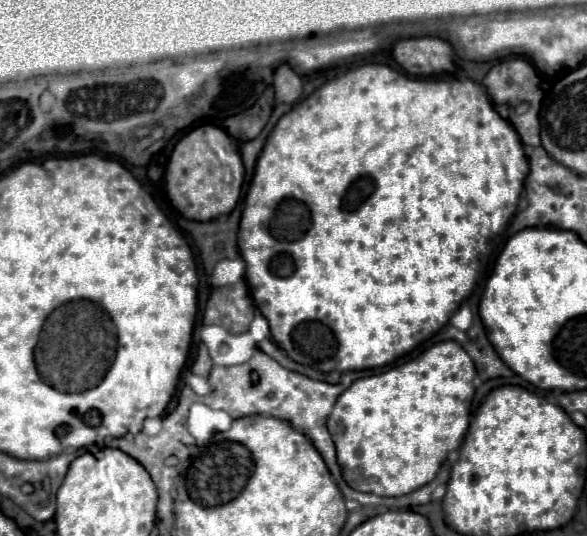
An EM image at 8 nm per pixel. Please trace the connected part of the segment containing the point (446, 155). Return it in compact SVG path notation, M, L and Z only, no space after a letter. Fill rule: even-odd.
M364 64L360 68L354 68L350 72L346 72L344 76L340 78L334 78L330 82L326 82L324 86L320 86L316 92L312 92L306 100L302 100L298 106L294 106L288 114L284 114L278 124L274 126L272 134L268 136L266 144L264 144L264 150L256 162L256 172L254 172L254 178L252 178L252 184L248 188L248 194L246 194L244 200L244 210L242 210L242 216L240 220L240 232L238 232L238 248L240 248L240 254L244 258L246 266L246 282L248 282L248 288L250 288L250 294L254 298L254 304L256 308L260 308L262 316L268 320L270 324L270 334L272 334L272 340L286 350L286 354L304 364L304 366L314 366L322 372L330 372L330 370L340 370L340 372L348 372L348 370L364 370L370 368L376 368L376 366L384 366L388 362L392 362L396 356L400 354L408 354L410 350L414 350L418 344L422 344L424 340L428 340L432 335L436 334L450 318L452 314L460 308L460 304L470 296L474 284L476 284L476 278L478 278L478 272L484 268L484 256L486 252L497 249L492 245L498 246L499 236L502 235L508 220L514 216L516 212L516 206L518 206L518 198L520 198L520 192L522 192L522 184L524 184L524 178L528 174L528 160L526 160L526 154L524 154L524 146L520 142L520 136L518 132L514 132L512 124L508 120L504 120L496 110L494 110L494 104L490 102L484 86L472 82L472 80L412 80L408 78L406 74L390 68L390 66L384 66L384 64Z

